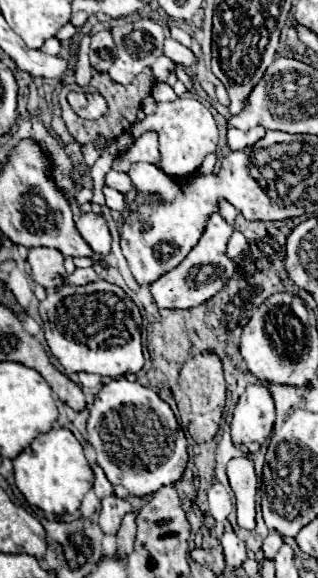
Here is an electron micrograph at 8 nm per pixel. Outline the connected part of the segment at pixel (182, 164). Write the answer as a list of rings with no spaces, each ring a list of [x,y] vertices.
[[[178,97],[176,101],[170,101],[170,103],[158,103],[156,113],[146,115],[144,119],[132,123],[126,131],[132,133],[134,137],[140,137],[148,129],[158,131],[160,135],[162,159],[158,167],[170,177],[182,177],[182,175],[194,173],[202,165],[204,157],[216,151],[216,145],[218,145],[218,127],[212,113],[198,99],[192,99],[192,97]]]

